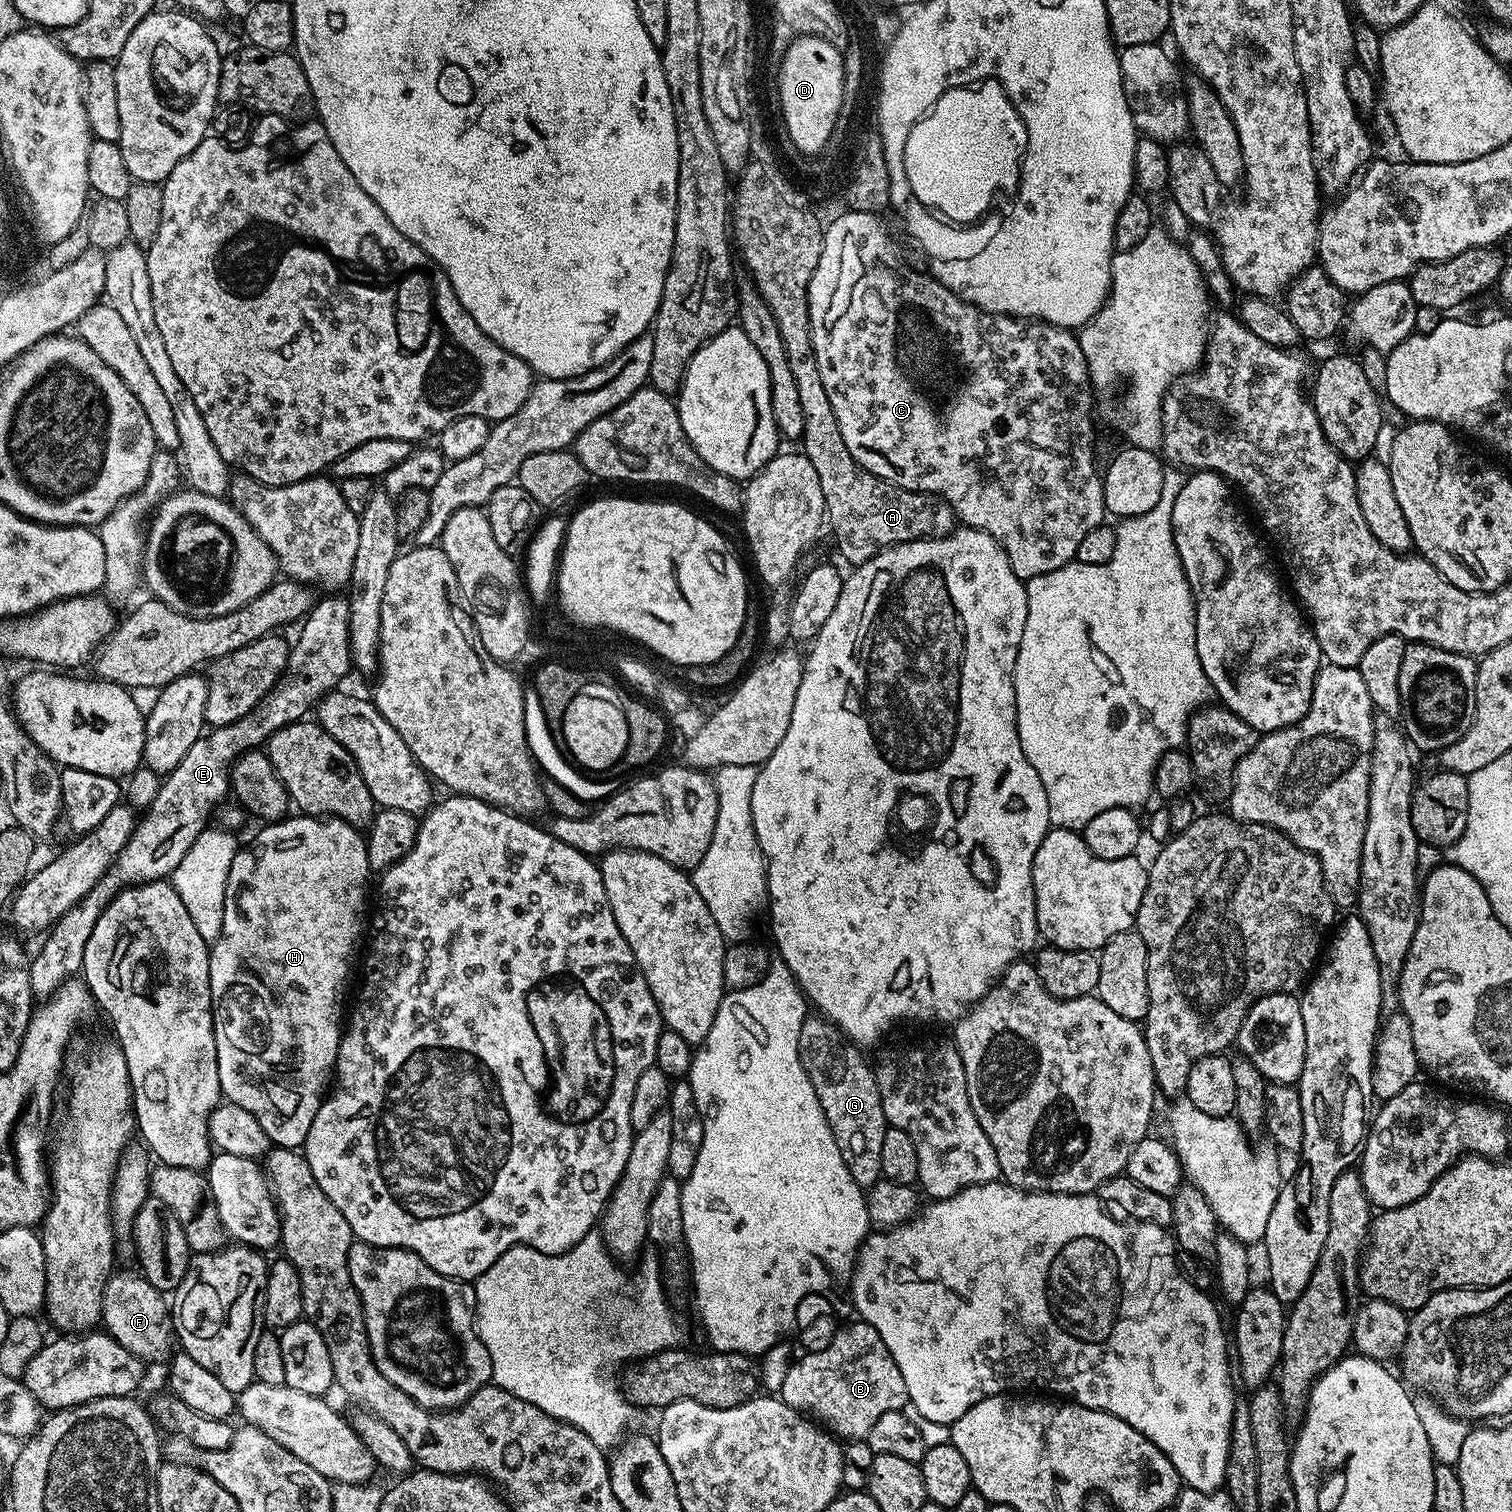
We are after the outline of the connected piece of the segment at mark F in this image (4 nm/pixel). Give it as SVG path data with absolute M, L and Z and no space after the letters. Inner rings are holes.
M120 1272L108 1277L102 1298L102 1324L108 1335L118 1341L130 1354L145 1362L167 1361L174 1352L174 1316L165 1293L160 1292L146 1278L132 1272Z

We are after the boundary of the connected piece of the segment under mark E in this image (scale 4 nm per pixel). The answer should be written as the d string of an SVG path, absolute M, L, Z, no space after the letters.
M343 595L325 596L328 596L325 600L317 599L313 603L312 609L299 625L300 633L296 636L296 644L294 640L288 649L288 661L284 673L280 675L279 684L256 703L254 710L226 726L212 728L207 734L201 735L200 740L190 746L190 750L186 750L186 758L182 758L182 762L178 762L178 766L174 766L174 770L163 777L154 802L147 805L148 813L139 819L126 846L122 846L118 858L112 863L112 869L76 907L66 910L66 914L62 914L62 918L58 918L58 922L43 937L44 945L40 953L31 957L29 966L33 997L53 996L67 980L73 979L83 969L86 942L90 942L90 934L94 934L94 925L98 918L102 918L106 906L124 887L171 877L178 862L182 862L185 857L186 850L194 846L198 834L209 827L211 820L208 819L211 816L213 819L214 813L225 803L230 792L232 761L241 752L251 752L267 745L270 737L280 728L305 719L317 702L343 685L340 683L344 675L352 668L348 629L350 606Z

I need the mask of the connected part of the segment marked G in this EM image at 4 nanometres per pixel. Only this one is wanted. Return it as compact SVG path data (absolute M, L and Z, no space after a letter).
M812 1014L804 1021L800 1031L800 1057L804 1068L814 1086L814 1094L818 1094L818 1102L822 1102L826 1122L830 1122L834 1142L838 1142L842 1162L846 1162L854 1182L867 1190L882 1179L882 1142L890 1125L882 1110L873 1065L868 1065L860 1052L863 1051L849 1042L831 1020Z

